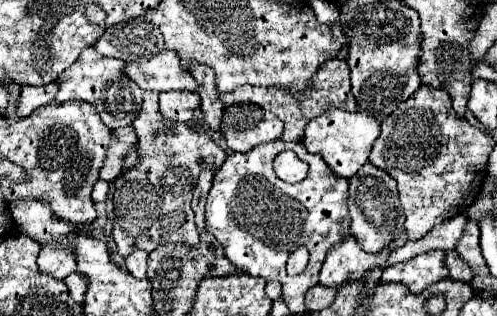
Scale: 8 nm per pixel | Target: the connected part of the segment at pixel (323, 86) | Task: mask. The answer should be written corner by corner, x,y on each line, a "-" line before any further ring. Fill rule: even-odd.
332,58
328,62
324,62
320,66
320,70
314,76
314,86
310,90
308,96
290,96
288,90
284,88
262,88
262,86
240,86
238,90
220,96
224,104
234,104
234,102
254,102
258,106
262,106
264,110
274,112
282,122
284,122
284,134
282,140
284,142
300,142
304,136
304,124
316,116
320,116
322,112
330,110
330,108
342,108
348,112
356,112
358,104
350,92
350,76
348,76
348,64
340,58

